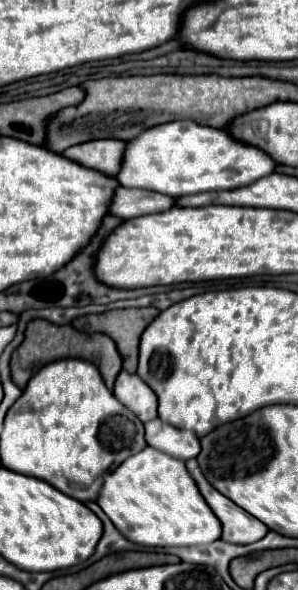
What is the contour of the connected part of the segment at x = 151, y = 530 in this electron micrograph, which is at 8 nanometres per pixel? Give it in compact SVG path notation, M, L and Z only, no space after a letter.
M146 447L146 451L132 455L106 477L98 495L98 505L128 541L148 547L206 545L222 535L220 519L200 495L186 463L154 447Z

